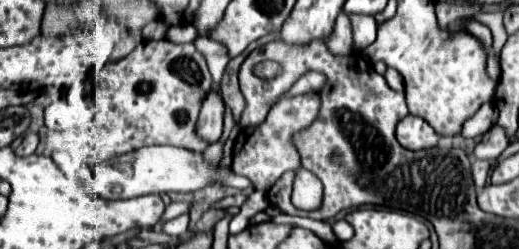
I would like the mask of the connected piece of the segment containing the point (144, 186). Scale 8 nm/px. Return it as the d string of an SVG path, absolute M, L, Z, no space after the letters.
M149 146L95 166L95 194L99 194L105 200L137 198L145 194L193 192L193 190L205 188L211 182L233 186L239 190L251 188L249 178L237 176L233 170L209 168L201 154L189 152L185 148L175 148L175 146Z

